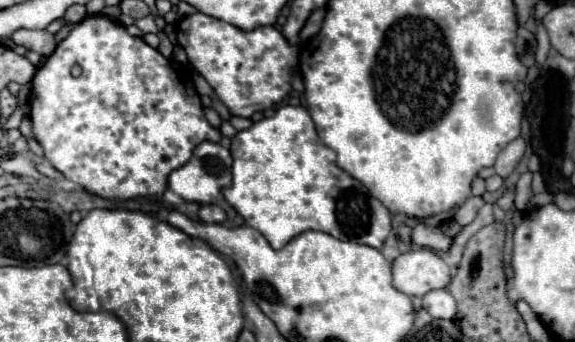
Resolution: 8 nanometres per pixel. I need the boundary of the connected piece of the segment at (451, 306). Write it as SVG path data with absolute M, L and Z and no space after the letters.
M446 289L428 291L422 297L422 307L434 319L454 319L454 315L456 315L456 301L454 301L454 297Z

